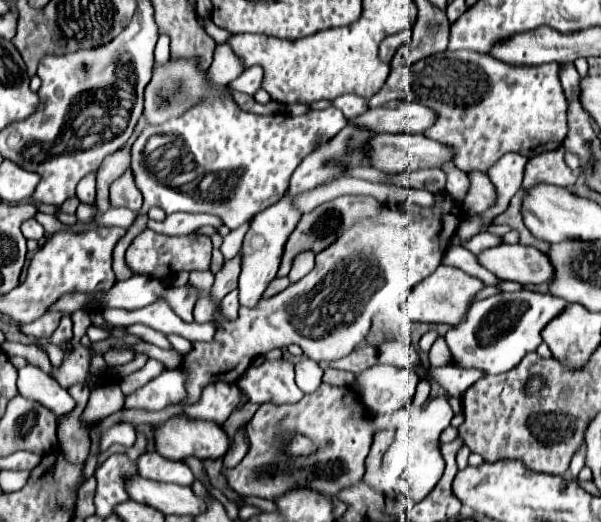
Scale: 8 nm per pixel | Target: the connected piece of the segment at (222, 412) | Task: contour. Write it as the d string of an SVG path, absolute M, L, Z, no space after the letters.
M216 382L208 384L202 392L202 398L194 406L178 406L178 408L168 408L166 414L172 410L174 414L180 410L186 416L198 418L198 420L210 420L214 424L224 424L226 418L232 414L232 410L240 402L240 390L236 384L226 384L226 382Z

